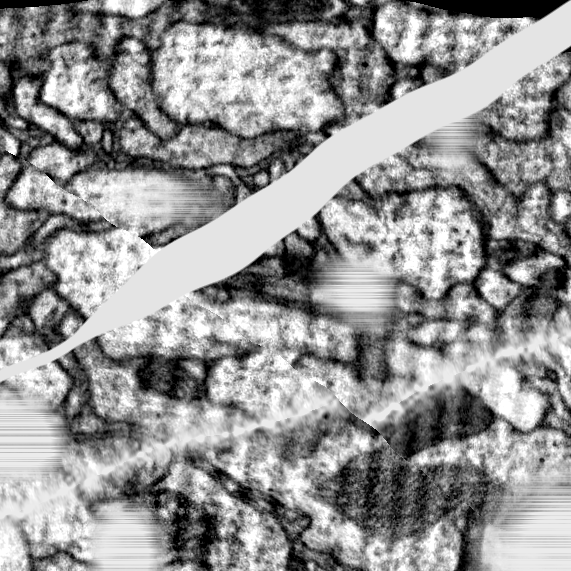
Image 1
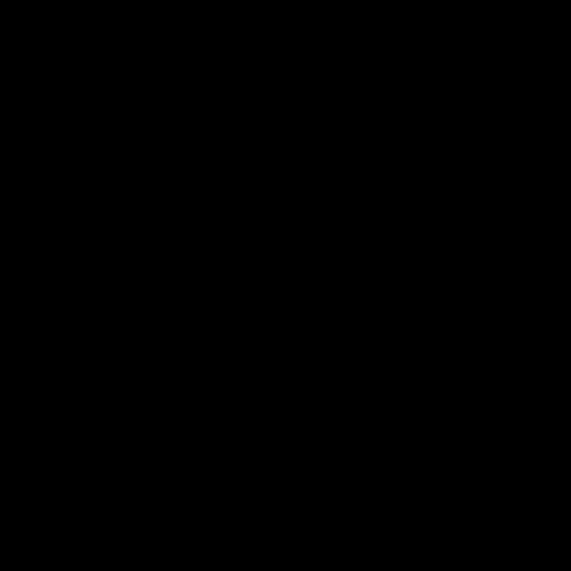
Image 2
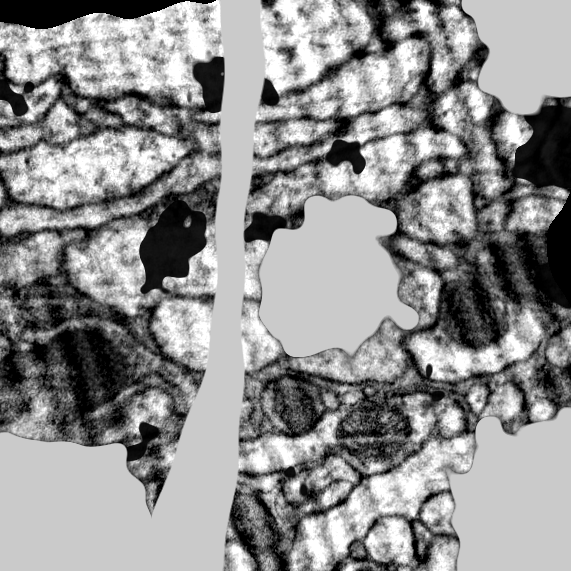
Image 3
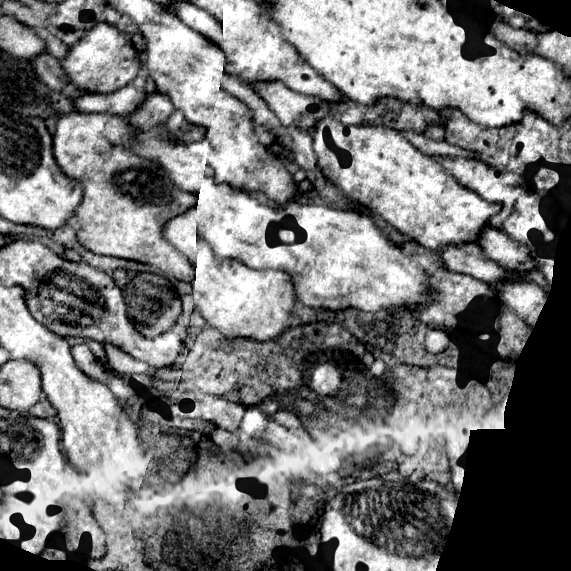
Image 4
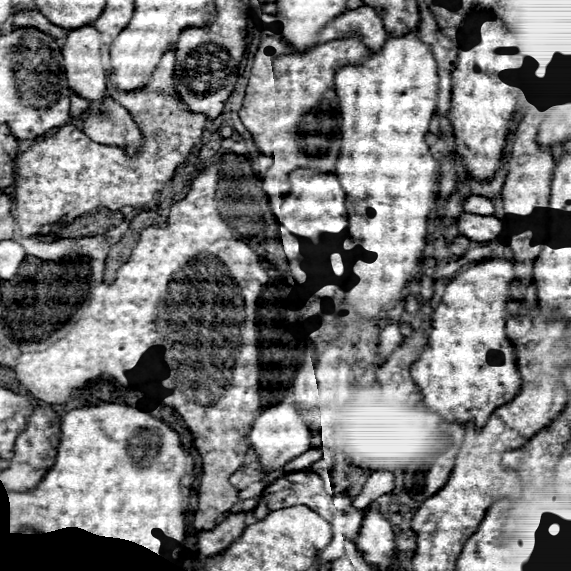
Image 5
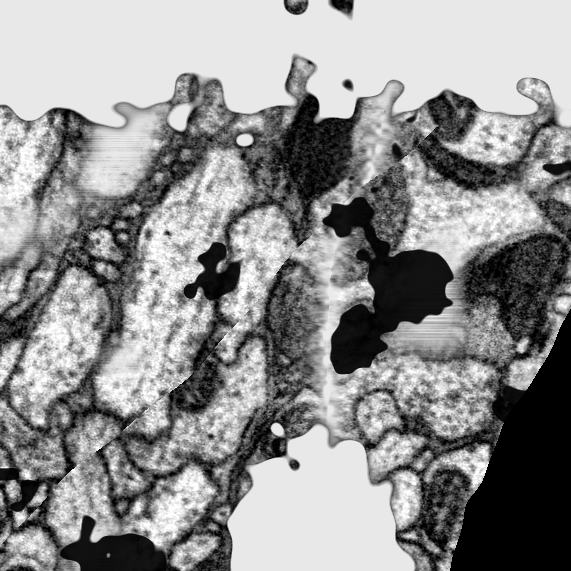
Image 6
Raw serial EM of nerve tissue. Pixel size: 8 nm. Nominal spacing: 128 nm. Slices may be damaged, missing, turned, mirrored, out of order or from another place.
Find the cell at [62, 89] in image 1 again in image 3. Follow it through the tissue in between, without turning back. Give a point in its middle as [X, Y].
[455, 38]

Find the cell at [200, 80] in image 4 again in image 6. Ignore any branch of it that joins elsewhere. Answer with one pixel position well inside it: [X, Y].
[61, 352]

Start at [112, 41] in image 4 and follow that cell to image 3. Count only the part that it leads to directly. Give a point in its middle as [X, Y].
[440, 210]

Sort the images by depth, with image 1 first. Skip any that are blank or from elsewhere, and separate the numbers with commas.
1, 5, 6, 3, 4

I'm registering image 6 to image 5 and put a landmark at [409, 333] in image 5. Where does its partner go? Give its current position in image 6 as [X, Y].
[185, 156]

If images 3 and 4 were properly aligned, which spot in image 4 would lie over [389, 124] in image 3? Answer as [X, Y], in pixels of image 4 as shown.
[172, 2]

